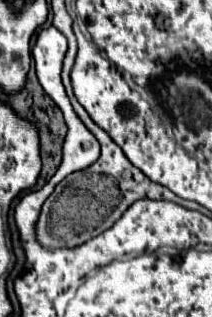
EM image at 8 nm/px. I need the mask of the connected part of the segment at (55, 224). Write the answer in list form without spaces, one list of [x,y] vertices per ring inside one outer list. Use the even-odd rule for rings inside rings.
[[[124,154],[100,156],[98,162],[94,162],[92,166],[66,176],[54,188],[52,196],[48,196],[36,228],[38,240],[46,248],[82,244],[84,240],[90,240],[108,230],[136,200],[142,198],[170,200],[180,206],[186,204],[186,200],[180,200],[174,192],[168,192],[168,188],[160,188],[160,184],[152,184],[152,180],[148,180],[148,176],[144,176],[138,168],[132,168]]]

